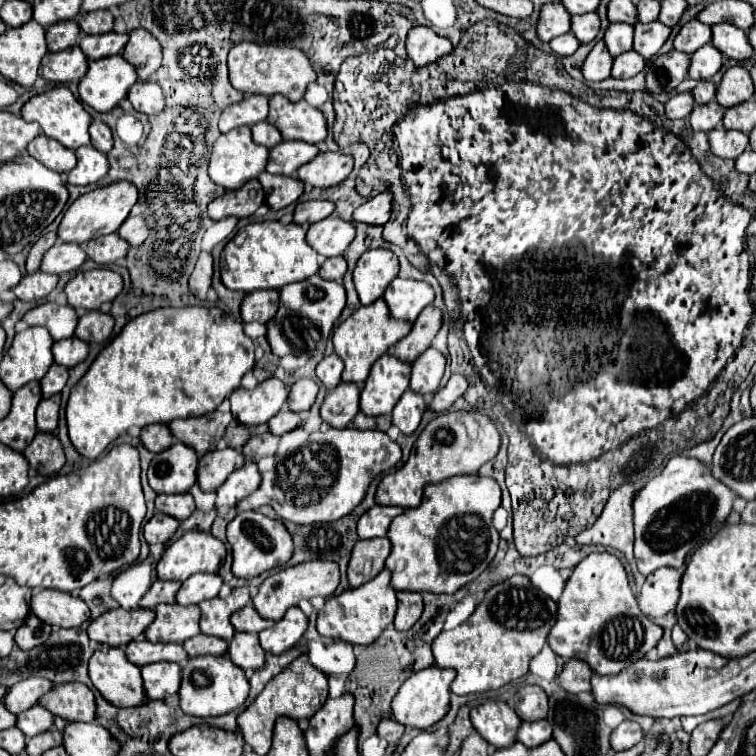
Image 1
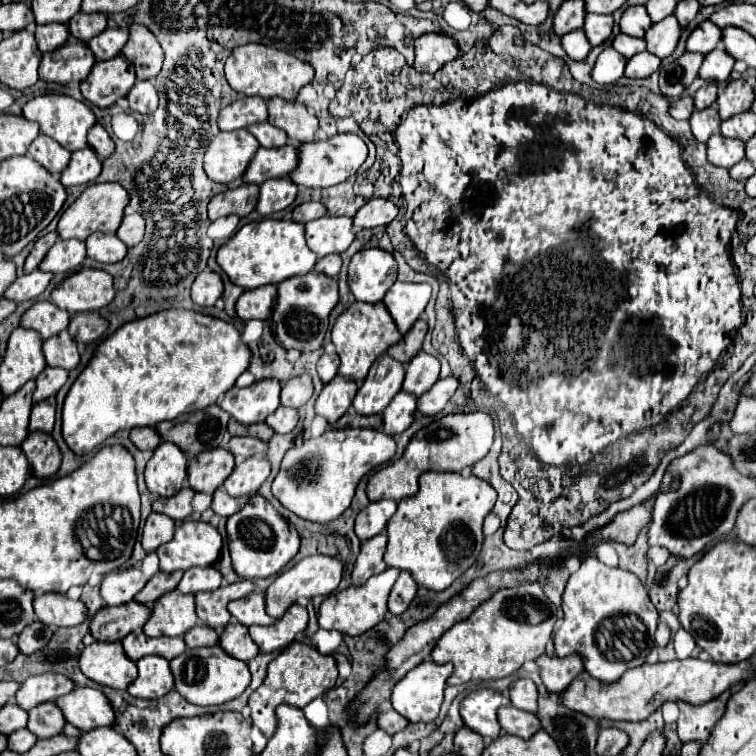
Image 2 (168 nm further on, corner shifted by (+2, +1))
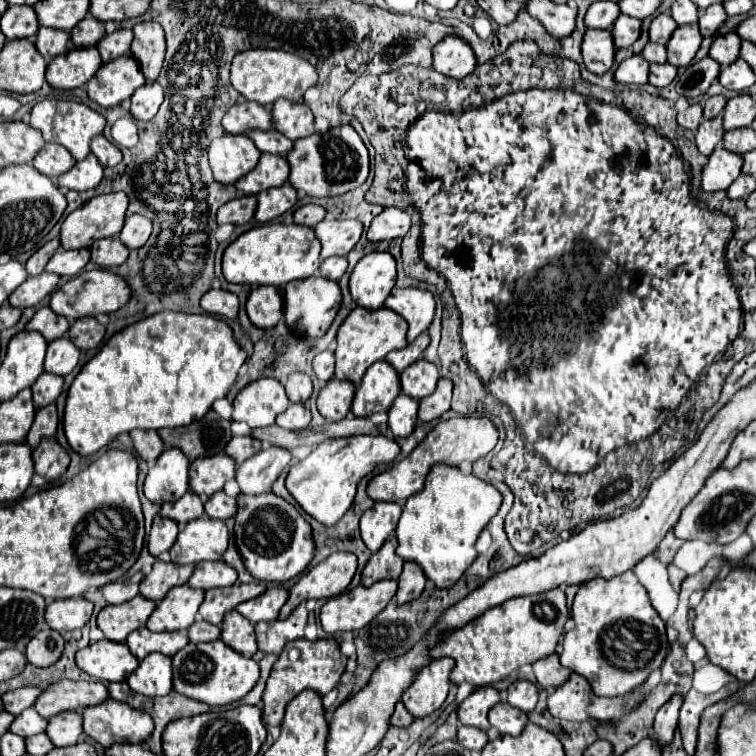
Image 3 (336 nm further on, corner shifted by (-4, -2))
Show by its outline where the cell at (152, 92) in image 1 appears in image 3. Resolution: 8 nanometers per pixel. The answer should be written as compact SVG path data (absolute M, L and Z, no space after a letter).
M158 82L144 84L132 94L130 100L132 100L130 112L136 120L152 120L152 116L158 112L158 108L164 100L162 86Z

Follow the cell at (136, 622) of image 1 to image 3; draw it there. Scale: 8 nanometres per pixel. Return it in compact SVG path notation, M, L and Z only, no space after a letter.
M136 596L122 606L106 606L98 614L98 628L104 632L106 640L126 642L130 632L146 626L146 620L154 612L154 608L156 602L146 600L144 596Z

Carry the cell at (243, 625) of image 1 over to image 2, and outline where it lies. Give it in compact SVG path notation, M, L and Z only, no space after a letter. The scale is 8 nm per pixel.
M250 593L248 597L236 599L228 603L228 611L236 621L242 625L272 625L274 619L266 613L264 605L264 593Z

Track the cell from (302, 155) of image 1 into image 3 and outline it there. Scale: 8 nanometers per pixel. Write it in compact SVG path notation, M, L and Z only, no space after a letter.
M262 154L256 168L242 176L242 180L236 182L236 188L242 194L258 194L266 188L282 186L288 180L288 172L288 162L282 156Z

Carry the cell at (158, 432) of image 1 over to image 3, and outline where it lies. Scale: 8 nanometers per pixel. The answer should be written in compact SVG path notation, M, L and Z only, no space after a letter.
M134 430L130 432L132 440L134 440L134 448L136 452L144 458L144 460L154 460L162 454L164 444L158 436L156 430Z

